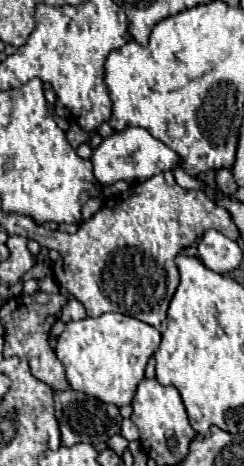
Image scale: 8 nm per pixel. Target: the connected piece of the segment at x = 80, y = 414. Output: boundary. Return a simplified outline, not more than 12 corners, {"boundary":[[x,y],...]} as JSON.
{"boundary":[[71,388],[55,392],[63,446],[121,432],[117,406]]}

